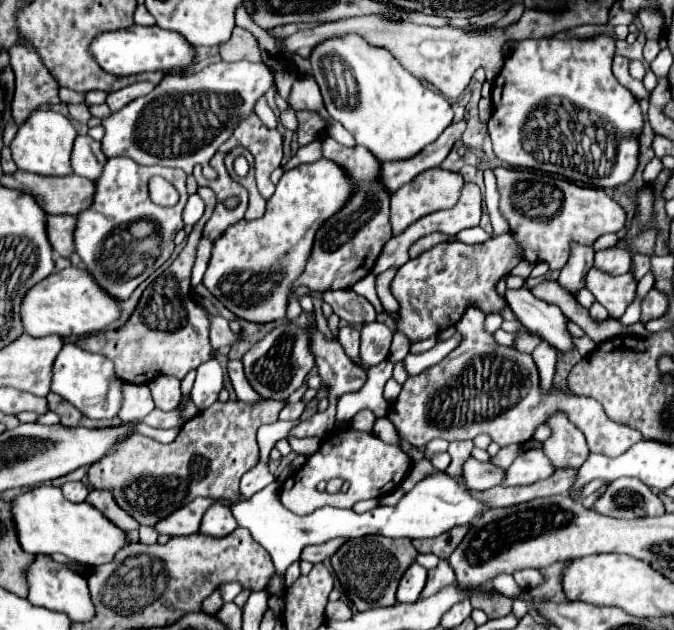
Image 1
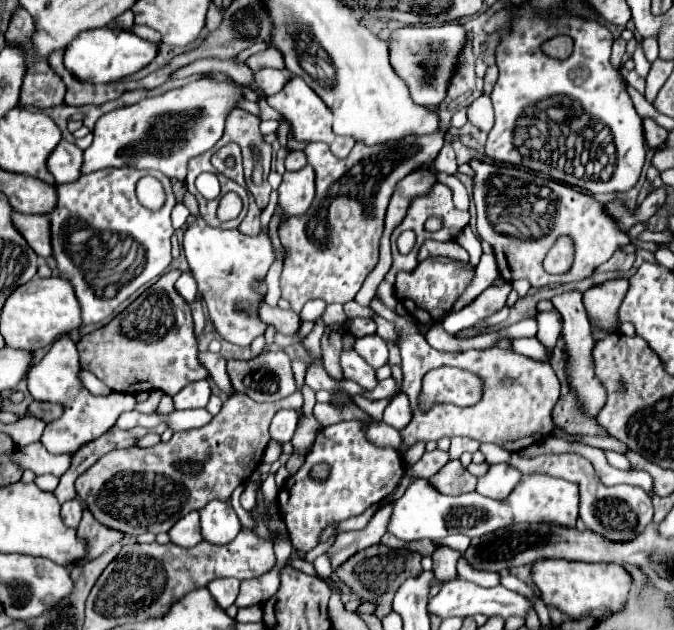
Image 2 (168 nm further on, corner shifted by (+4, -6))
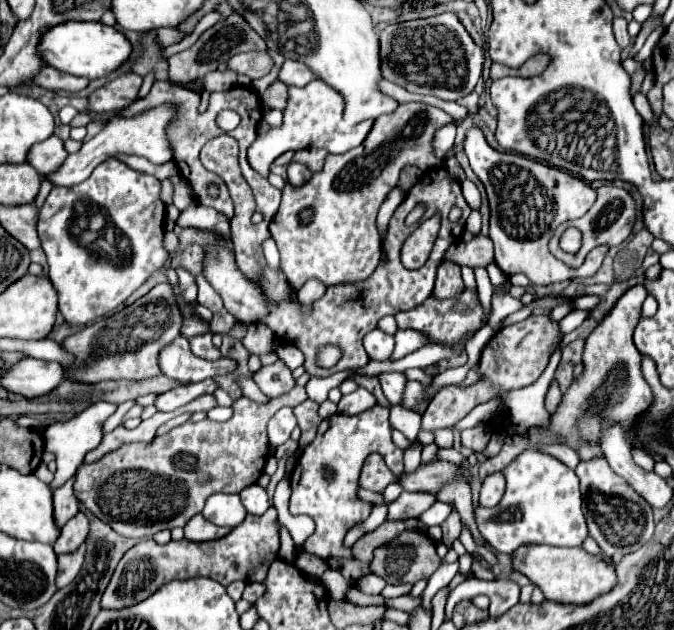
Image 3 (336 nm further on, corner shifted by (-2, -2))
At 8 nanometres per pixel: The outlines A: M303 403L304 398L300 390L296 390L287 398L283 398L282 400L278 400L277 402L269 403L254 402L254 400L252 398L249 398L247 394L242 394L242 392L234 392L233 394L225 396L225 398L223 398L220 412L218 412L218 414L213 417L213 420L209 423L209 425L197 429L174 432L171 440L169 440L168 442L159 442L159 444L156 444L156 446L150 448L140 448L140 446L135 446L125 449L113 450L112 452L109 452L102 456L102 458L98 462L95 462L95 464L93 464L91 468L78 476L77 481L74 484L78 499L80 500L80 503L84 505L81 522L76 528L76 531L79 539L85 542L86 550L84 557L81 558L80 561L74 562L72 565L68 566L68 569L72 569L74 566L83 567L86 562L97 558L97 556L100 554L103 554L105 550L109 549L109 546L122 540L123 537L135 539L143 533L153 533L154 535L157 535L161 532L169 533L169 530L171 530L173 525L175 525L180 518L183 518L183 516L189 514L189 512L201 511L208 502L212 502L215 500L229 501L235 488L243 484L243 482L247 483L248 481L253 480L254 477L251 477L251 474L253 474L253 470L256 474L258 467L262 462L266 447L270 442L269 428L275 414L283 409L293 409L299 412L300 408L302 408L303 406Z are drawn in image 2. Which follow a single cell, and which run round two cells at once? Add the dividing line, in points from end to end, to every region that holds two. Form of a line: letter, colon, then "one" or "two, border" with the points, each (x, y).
A: two, border (84, 507), (100, 523), (111, 529), (119, 530), (124, 536)

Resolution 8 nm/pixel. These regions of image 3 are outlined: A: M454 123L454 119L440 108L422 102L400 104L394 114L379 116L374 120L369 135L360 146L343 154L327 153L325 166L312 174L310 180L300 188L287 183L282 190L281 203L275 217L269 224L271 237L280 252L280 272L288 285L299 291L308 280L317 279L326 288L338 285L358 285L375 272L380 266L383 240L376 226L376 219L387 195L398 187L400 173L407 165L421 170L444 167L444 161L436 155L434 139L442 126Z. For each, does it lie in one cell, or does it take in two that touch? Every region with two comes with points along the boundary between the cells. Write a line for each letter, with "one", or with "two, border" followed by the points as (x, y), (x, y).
A: one

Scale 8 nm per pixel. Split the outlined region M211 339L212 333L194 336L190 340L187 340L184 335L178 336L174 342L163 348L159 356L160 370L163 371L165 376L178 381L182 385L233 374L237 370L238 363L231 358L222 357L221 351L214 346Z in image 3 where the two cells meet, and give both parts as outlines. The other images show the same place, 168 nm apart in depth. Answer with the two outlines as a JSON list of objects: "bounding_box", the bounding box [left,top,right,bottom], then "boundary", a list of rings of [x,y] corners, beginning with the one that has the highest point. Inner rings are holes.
[{"bounding_box":[190,334,222,360],"boundary":[[[203,334],[202,336],[194,336],[190,338],[190,348],[191,353],[198,356],[198,358],[203,358],[203,360],[220,360],[222,358],[221,351],[219,348],[214,346],[211,334]]]},{"bounding_box":[159,335,237,385],"boundary":[[[184,335],[165,346],[159,356],[159,367],[163,374],[182,385],[233,374],[237,365],[236,360],[227,357],[215,361],[198,358],[191,353],[189,339]]]}]

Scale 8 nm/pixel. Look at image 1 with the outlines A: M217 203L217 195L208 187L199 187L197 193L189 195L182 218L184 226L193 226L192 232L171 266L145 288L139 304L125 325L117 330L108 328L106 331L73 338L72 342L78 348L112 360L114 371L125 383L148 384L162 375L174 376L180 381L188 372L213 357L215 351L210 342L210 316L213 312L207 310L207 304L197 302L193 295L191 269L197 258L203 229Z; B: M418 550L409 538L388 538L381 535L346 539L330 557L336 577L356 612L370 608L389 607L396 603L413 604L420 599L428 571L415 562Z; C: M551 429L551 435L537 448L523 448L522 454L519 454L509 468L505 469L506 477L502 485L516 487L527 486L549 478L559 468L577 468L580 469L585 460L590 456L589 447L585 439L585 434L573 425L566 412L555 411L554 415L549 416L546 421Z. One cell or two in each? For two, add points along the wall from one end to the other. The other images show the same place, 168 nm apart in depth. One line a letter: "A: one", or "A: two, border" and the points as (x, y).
A: two, border (196, 194), (203, 200), (205, 206), (202, 216), (194, 226)
B: two, border (414, 562), (400, 577), (395, 590), (397, 602)
C: two, border (540, 445), (547, 457), (555, 469)

